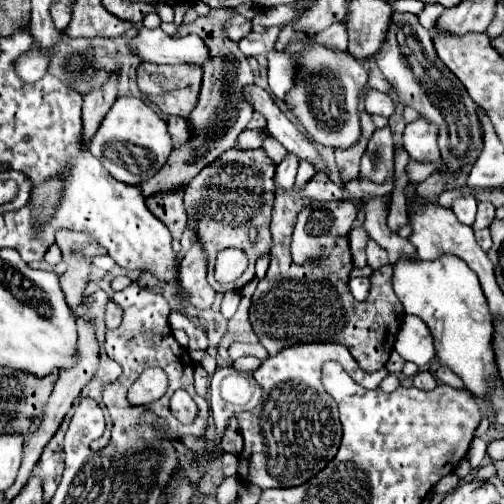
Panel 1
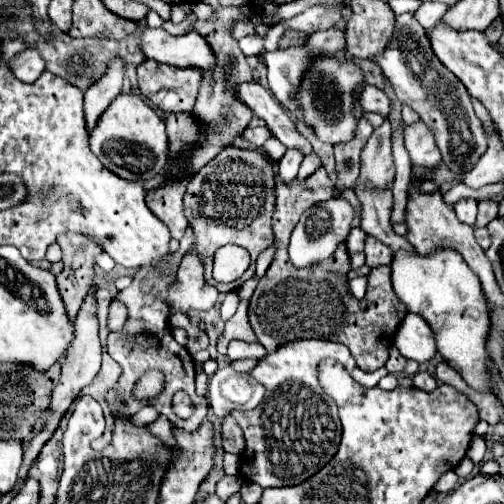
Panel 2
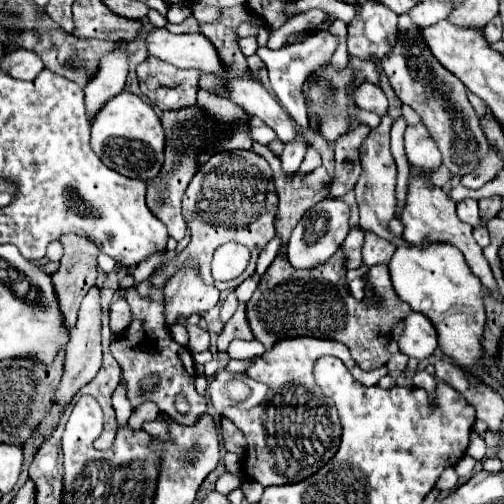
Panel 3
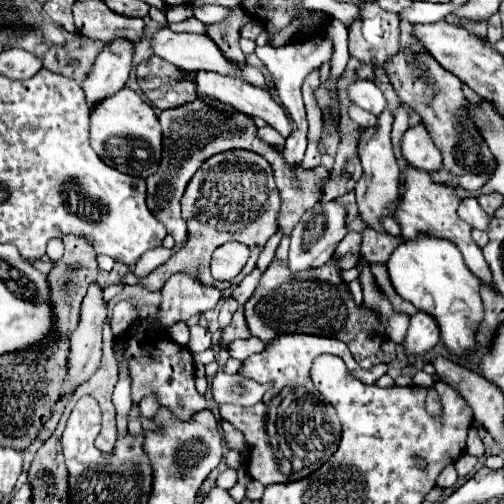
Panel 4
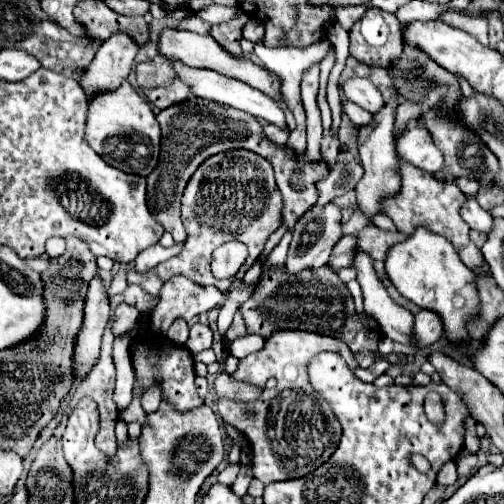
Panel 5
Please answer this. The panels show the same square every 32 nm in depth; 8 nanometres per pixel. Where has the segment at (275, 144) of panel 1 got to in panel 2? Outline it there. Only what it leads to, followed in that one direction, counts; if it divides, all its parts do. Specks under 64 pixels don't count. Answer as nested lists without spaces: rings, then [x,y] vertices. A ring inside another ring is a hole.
[[[270,138],[270,140],[266,140],[264,142],[264,146],[262,146],[266,152],[268,152],[268,156],[270,158],[274,158],[276,162],[280,162],[280,158],[284,156],[284,152],[286,152],[286,148],[280,144],[280,140],[276,140],[276,138]]]

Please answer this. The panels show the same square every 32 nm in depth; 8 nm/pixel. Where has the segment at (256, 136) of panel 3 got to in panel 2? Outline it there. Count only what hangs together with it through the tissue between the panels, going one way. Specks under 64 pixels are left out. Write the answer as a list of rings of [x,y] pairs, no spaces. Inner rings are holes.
[[[262,126],[262,128],[246,128],[246,130],[242,132],[242,138],[244,138],[248,144],[252,144],[252,146],[262,146],[264,140],[272,138],[272,134],[266,130],[266,126]]]

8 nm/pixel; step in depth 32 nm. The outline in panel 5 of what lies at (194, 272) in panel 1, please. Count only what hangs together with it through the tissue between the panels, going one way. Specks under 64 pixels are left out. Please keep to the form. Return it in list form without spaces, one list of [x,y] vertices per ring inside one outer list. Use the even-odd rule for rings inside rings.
[[[174,276],[160,290],[160,302],[154,308],[150,326],[164,336],[174,320],[183,318],[189,321],[202,312],[216,308],[222,300],[226,300],[226,296],[218,288],[200,286],[186,276]]]

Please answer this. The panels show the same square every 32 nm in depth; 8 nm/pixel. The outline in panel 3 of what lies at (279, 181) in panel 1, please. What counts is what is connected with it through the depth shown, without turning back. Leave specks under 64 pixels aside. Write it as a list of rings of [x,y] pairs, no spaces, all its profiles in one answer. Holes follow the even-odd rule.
[[[288,144],[284,154],[280,156],[282,160],[282,172],[286,172],[286,176],[292,176],[294,172],[298,172],[302,160],[304,160],[304,148],[300,148],[300,144]]]

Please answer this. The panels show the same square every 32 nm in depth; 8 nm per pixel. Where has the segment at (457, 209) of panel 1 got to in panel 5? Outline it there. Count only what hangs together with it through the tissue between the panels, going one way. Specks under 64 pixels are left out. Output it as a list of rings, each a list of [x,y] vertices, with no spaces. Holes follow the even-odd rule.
[[[468,198],[462,208],[460,208],[460,216],[470,224],[470,228],[474,230],[482,230],[482,232],[490,232],[492,230],[492,216],[480,208],[480,204],[476,202],[476,198]]]

